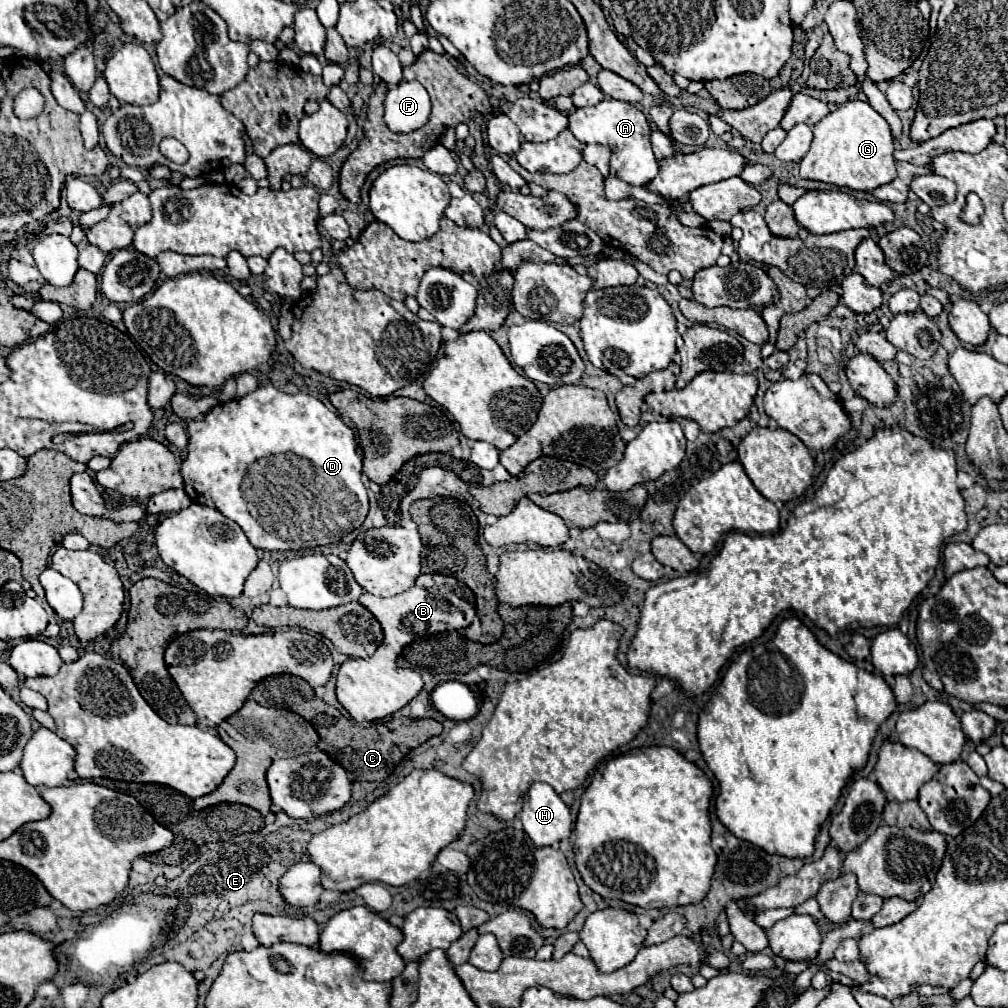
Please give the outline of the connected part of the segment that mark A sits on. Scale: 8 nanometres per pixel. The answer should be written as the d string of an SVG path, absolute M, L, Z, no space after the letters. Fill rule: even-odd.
M602 100L596 106L576 108L568 114L572 134L584 144L608 144L612 146L610 174L630 186L646 186L658 174L658 160L650 148L650 124L646 116L630 102Z

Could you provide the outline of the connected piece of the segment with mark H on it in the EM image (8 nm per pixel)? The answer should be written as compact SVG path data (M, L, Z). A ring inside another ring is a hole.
M536 782L530 786L520 812L524 832L538 848L556 846L572 832L572 816L552 786Z

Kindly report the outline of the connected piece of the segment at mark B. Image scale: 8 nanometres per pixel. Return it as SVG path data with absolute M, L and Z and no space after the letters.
M420 574L410 590L388 598L364 592L358 602L378 618L384 630L384 640L370 658L350 658L340 666L336 676L336 696L358 724L368 724L402 710L424 686L422 676L416 670L398 668L396 658L402 648L428 634L470 626L476 616L476 608L472 590L454 576L444 574Z

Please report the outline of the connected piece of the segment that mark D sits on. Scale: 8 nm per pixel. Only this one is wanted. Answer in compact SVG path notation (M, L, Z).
M260 386L254 392L250 392L244 398L228 400L218 406L214 406L206 416L200 420L188 422L188 454L182 460L180 466L182 478L184 478L184 490L190 496L192 502L212 506L218 512L222 512L226 518L240 524L240 528L246 532L250 544L260 550L302 550L302 548L314 548L314 546L326 546L332 542L342 540L352 530L358 530L368 514L368 494L360 480L362 476L362 458L356 452L356 436L354 430L332 410L328 410L318 398L310 394L286 394L276 390L274 386Z

